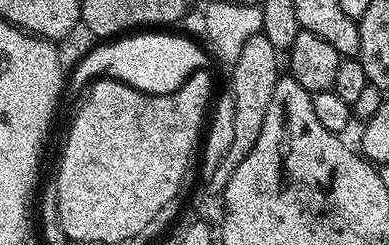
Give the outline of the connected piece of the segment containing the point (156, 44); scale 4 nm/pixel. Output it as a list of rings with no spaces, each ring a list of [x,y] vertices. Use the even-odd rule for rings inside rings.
[[[146,31],[106,41],[88,52],[69,74],[65,94],[81,96],[95,80],[107,79],[126,82],[128,86],[150,94],[168,94],[176,90],[196,70],[207,68],[210,62],[207,52],[192,41],[172,35],[170,31]]]

